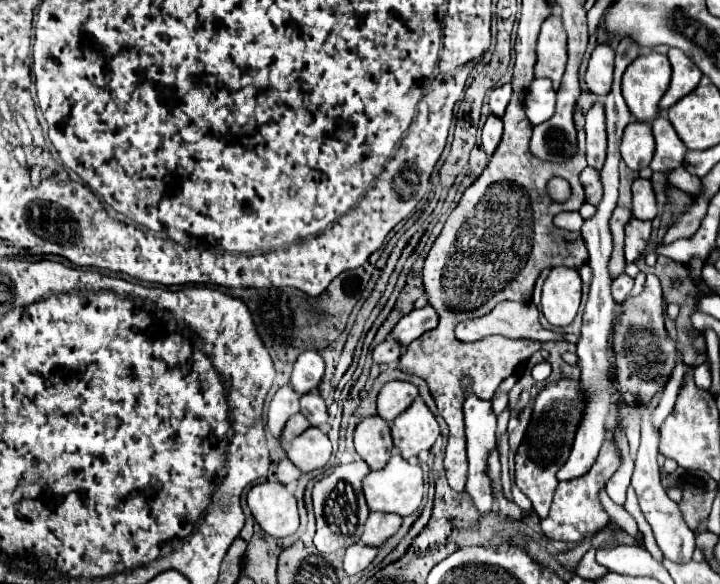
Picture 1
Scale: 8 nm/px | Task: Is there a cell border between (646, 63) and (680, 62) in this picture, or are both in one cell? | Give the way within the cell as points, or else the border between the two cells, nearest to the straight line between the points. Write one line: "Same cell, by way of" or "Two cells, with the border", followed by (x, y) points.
Two cells, with the border (662, 113), (659, 104), (665, 92), (669, 89), (672, 76), (671, 63), (667, 55)

